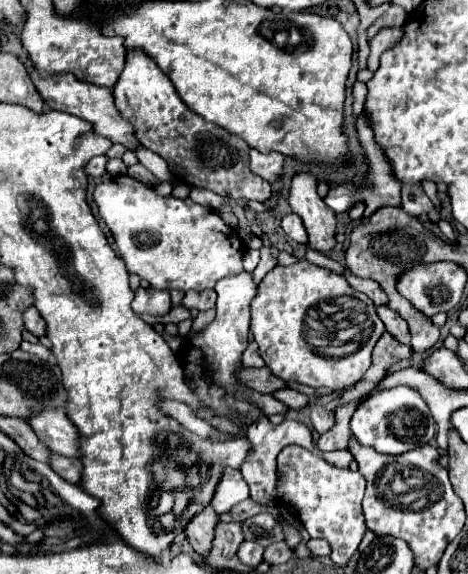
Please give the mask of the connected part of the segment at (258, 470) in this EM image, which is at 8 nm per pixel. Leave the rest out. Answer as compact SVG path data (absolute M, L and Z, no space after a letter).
M262 414L262 418L258 418L256 422L248 424L246 428L246 438L252 442L252 452L246 460L246 464L242 466L242 476L250 486L250 498L262 506L276 506L278 504L278 496L276 496L276 456L278 452L286 446L286 444L300 444L306 450L314 452L316 446L312 442L312 434L310 430L296 420L284 420L282 424L274 426L266 414Z

